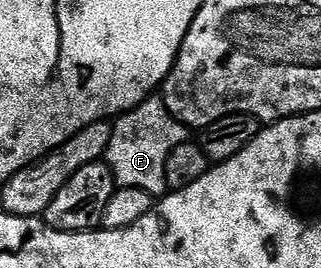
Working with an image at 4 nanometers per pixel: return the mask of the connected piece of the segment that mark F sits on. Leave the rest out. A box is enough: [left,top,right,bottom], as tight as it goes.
[104,96,189,198]

